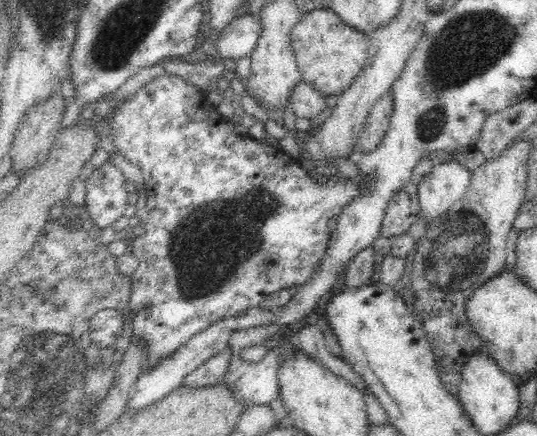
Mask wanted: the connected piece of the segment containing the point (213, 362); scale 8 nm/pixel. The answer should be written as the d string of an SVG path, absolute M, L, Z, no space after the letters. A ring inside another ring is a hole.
M227 348L220 353L217 353L215 356L208 358L203 364L201 364L201 366L198 366L194 371L191 371L182 380L181 385L191 388L221 385L231 354L232 350Z

